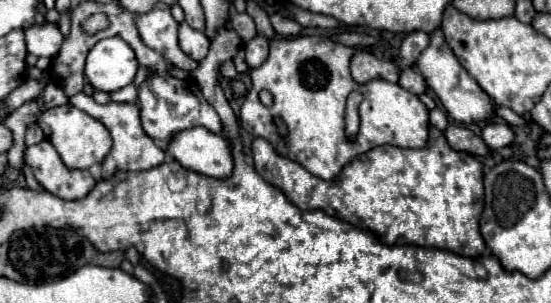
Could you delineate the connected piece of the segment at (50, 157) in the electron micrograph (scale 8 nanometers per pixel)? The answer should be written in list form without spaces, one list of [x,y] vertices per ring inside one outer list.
[[[47,139],[25,149],[25,163],[45,191],[65,201],[83,199],[97,183],[87,169],[69,169]]]

